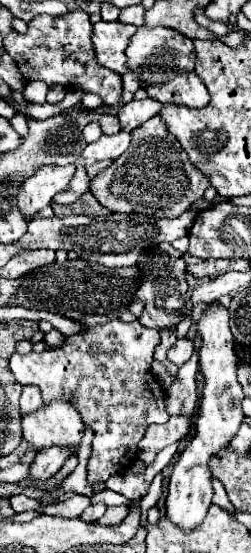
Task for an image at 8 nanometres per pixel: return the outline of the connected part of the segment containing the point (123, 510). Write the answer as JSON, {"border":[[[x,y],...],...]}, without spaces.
{"border":[[[119,505],[119,507],[109,507],[107,511],[105,511],[105,515],[99,519],[99,521],[95,521],[97,525],[103,525],[103,527],[111,527],[111,525],[119,525],[119,523],[123,523],[123,519],[129,515],[129,507],[127,505]]]}

